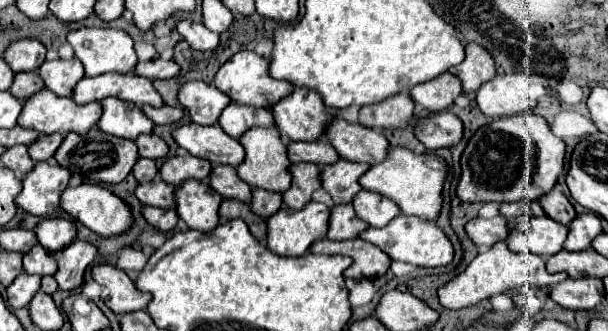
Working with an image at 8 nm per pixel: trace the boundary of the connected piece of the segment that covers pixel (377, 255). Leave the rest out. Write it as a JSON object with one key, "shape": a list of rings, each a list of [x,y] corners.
{"shape":[[[320,239],[316,245],[310,249],[312,253],[328,253],[328,255],[348,255],[352,257],[352,265],[344,271],[344,277],[352,279],[362,279],[362,277],[378,277],[384,275],[390,259],[388,255],[362,239],[348,239],[348,241],[330,241],[330,239]]]}

